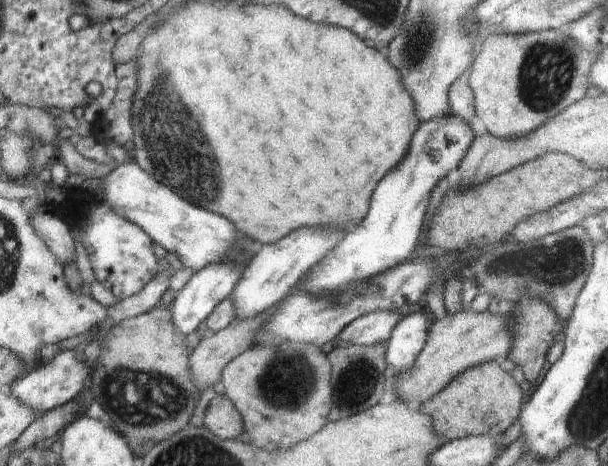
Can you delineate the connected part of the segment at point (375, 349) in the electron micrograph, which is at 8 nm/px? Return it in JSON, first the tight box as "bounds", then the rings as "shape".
{"bounds":[328,343,387,417],"shape":[[[386,343],[371,345],[344,344],[334,346],[334,350],[328,352],[328,360],[332,364],[332,402],[340,408],[342,414],[352,417],[358,413],[364,413],[375,404],[378,404],[385,396],[384,374],[386,374],[387,362],[385,359]]]}

